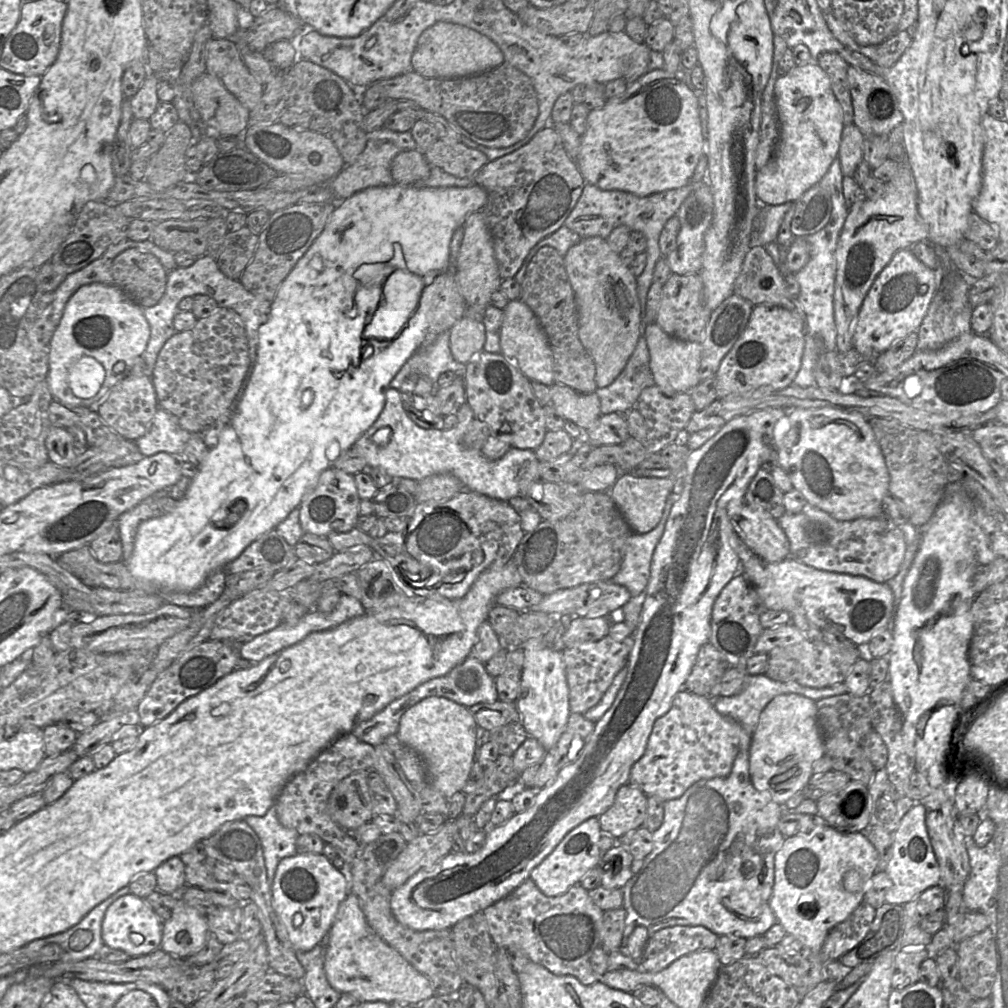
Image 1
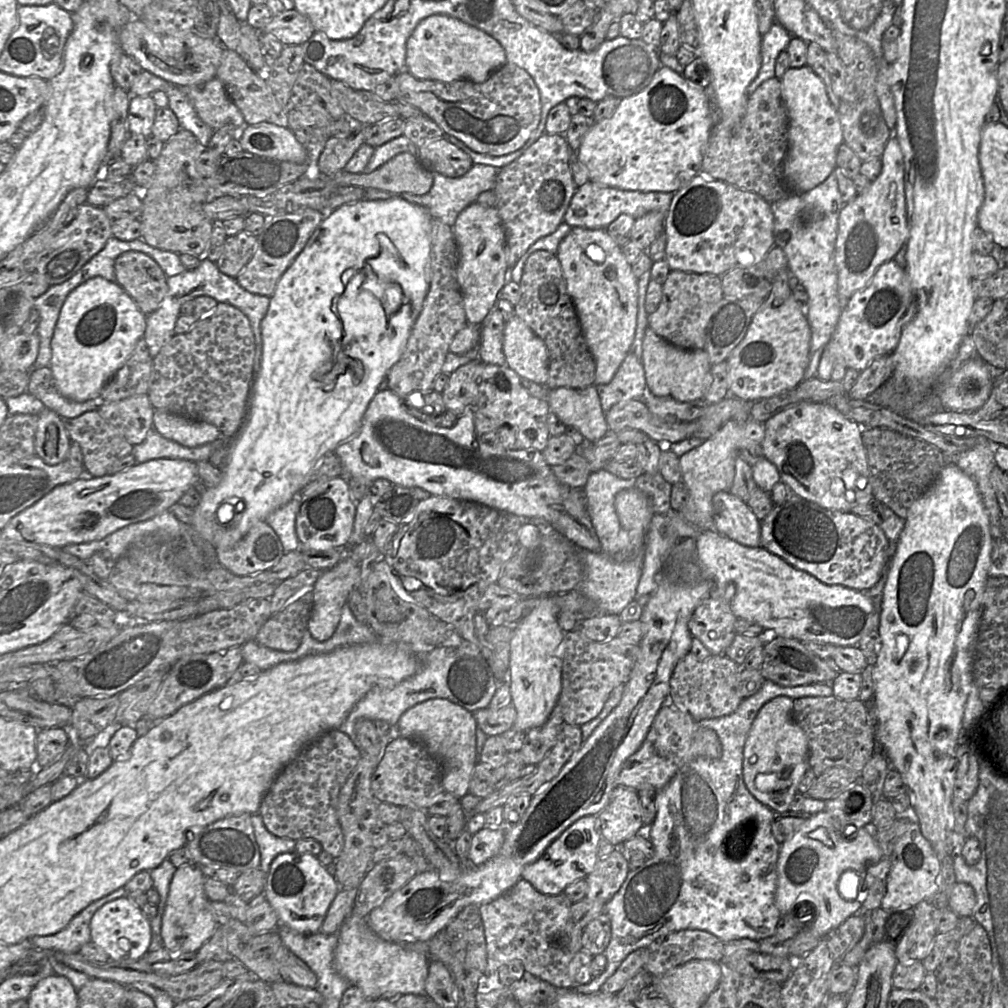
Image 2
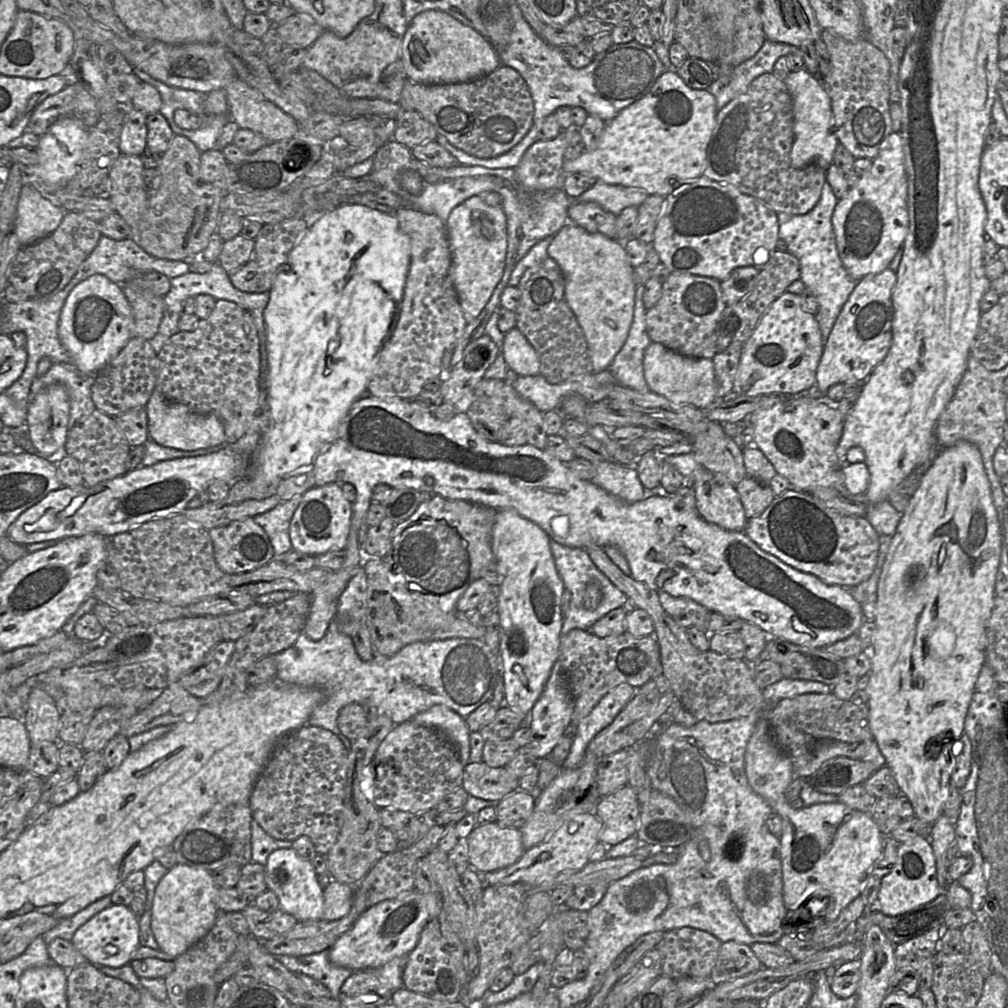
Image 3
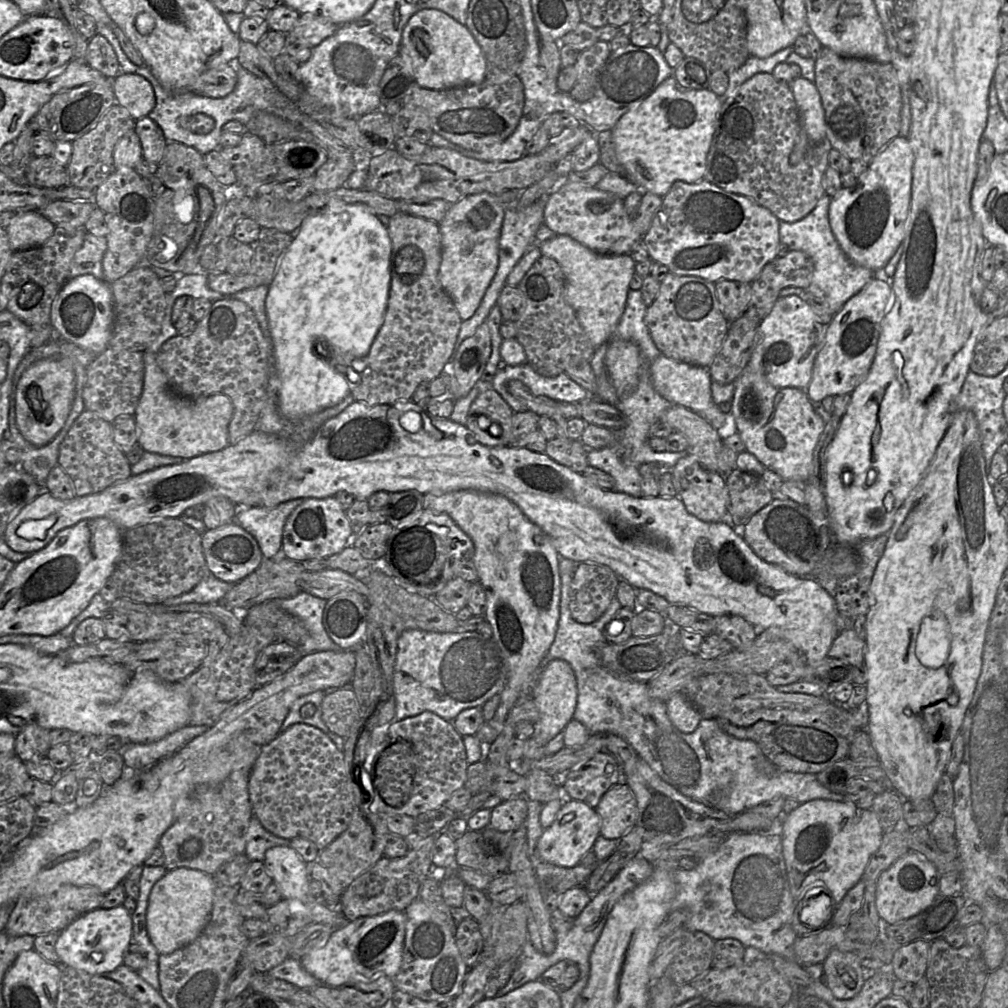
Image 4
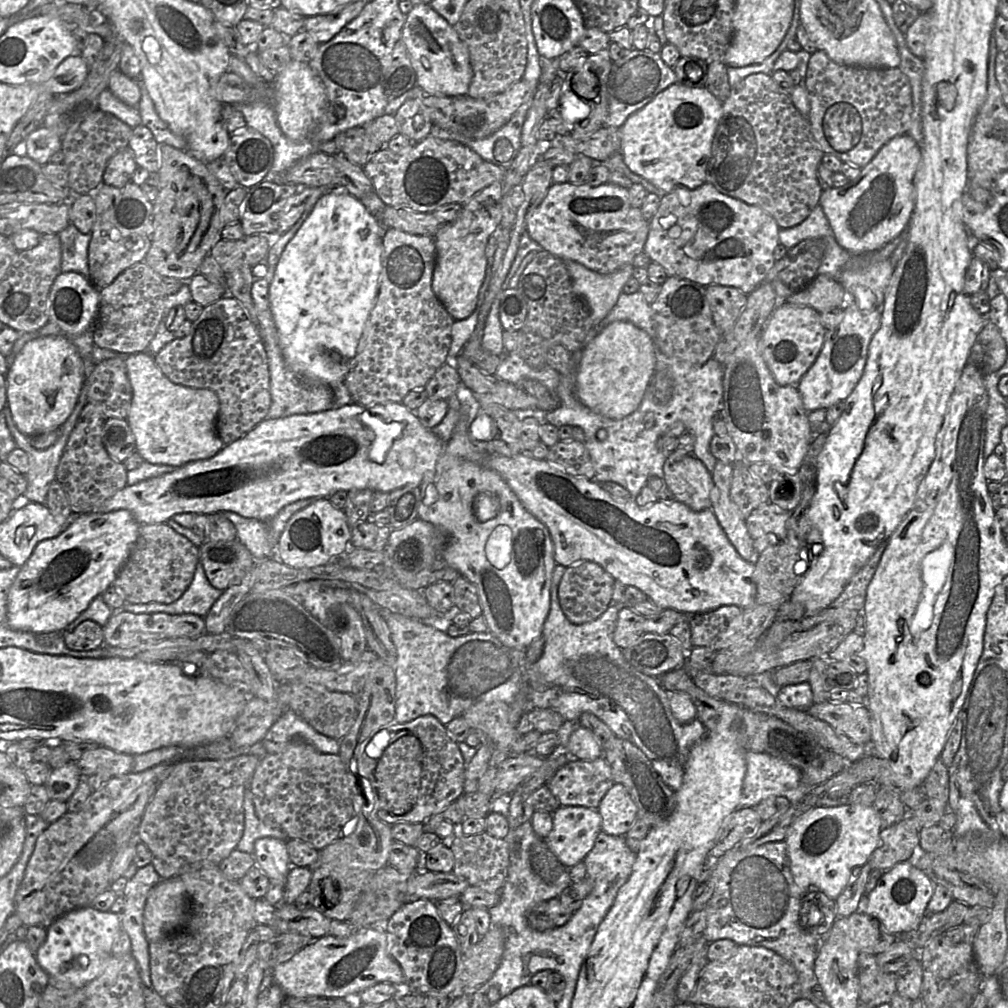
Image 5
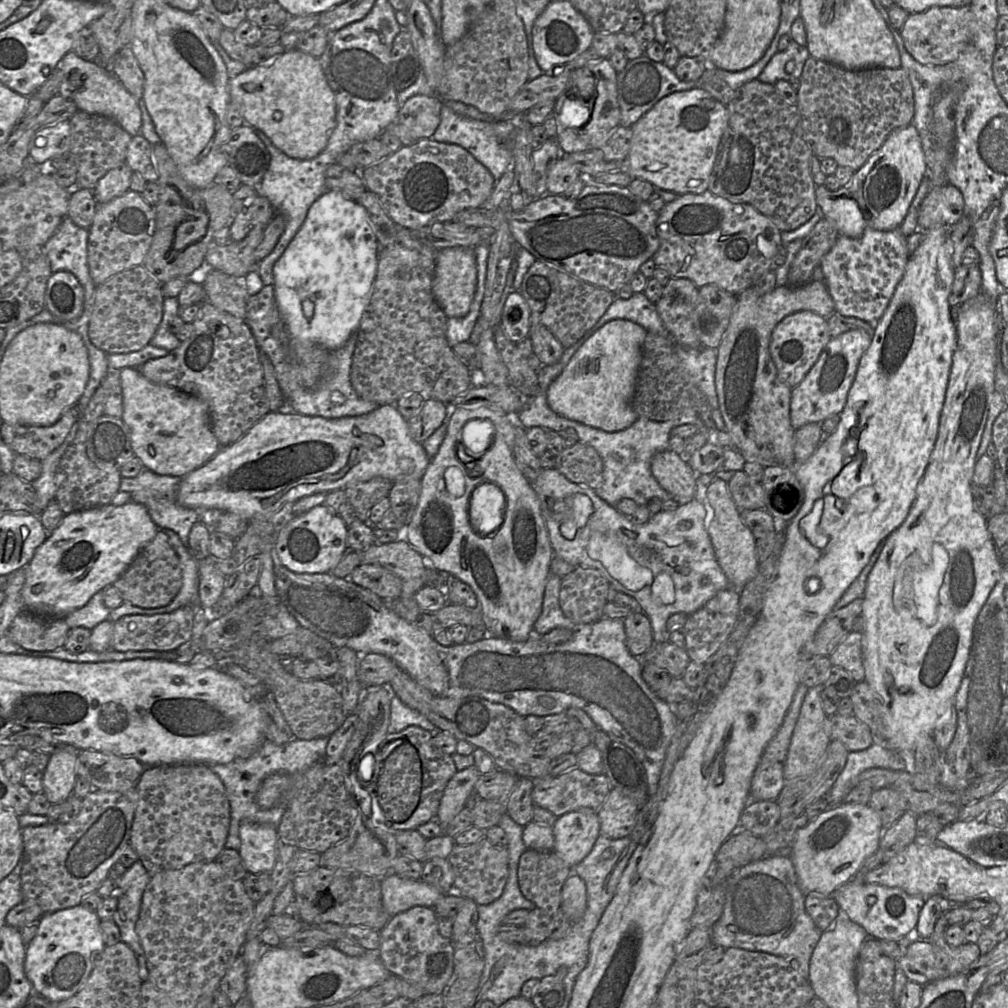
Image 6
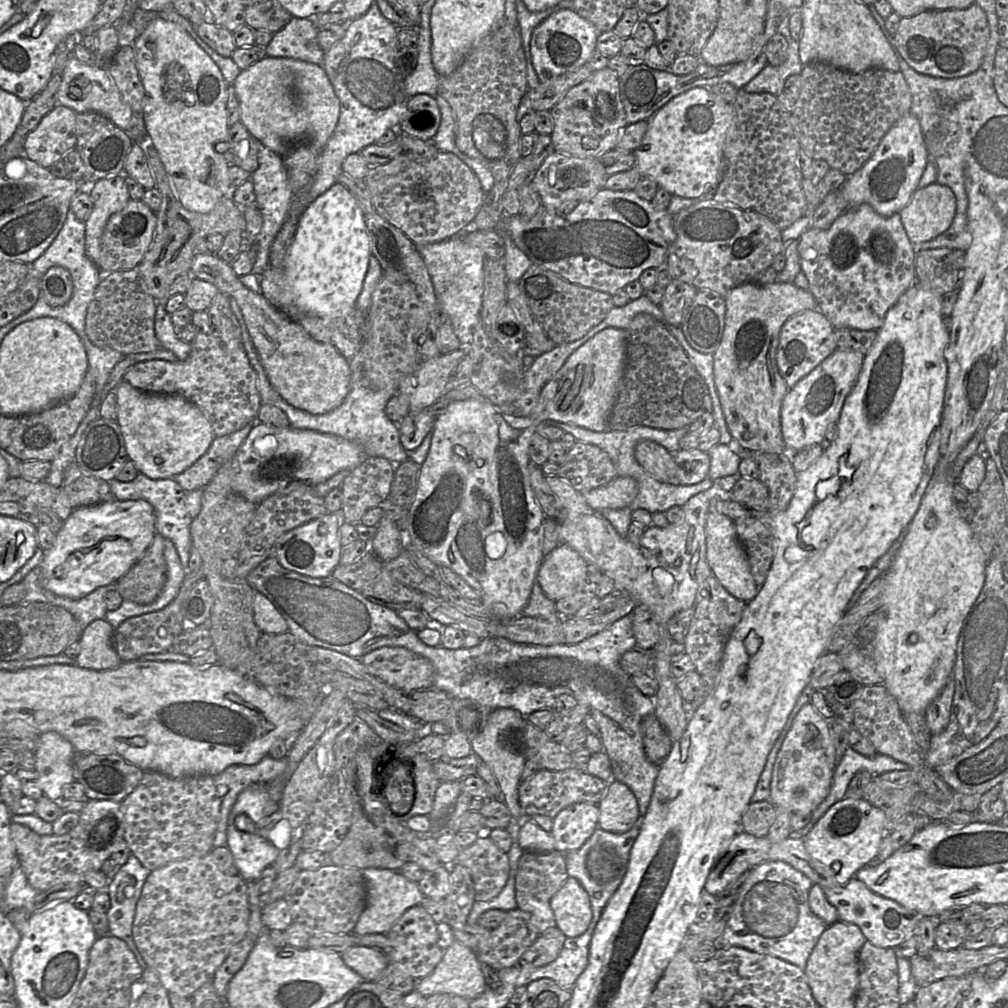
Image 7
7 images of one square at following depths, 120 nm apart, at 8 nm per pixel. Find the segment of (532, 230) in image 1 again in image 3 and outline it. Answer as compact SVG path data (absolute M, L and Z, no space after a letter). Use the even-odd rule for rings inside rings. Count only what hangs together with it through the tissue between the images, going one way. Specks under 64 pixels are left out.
M565 131L554 139L534 142L514 168L520 185L529 193L563 189L564 152L568 141Z

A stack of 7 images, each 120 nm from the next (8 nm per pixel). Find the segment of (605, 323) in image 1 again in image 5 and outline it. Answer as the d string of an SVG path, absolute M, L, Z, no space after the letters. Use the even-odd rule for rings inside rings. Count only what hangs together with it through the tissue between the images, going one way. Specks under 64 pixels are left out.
M572 260L563 262L572 279L574 291L588 306L594 325L616 305L634 269L632 264L628 264L613 273L600 274Z

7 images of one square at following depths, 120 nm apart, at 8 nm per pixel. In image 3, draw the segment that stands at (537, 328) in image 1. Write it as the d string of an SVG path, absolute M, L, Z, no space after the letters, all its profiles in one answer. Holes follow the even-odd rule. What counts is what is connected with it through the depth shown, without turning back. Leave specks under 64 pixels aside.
M518 328L505 334L503 354L507 365L519 376L540 375L539 357Z

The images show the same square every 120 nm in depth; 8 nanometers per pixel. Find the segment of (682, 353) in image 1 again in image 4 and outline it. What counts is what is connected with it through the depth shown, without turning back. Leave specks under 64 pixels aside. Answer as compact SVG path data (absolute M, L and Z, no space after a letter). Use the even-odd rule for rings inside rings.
M659 355L650 366L654 389L671 404L682 405L707 420L713 428L720 429L726 422L726 414L713 401L711 395L712 378L707 368L690 365Z

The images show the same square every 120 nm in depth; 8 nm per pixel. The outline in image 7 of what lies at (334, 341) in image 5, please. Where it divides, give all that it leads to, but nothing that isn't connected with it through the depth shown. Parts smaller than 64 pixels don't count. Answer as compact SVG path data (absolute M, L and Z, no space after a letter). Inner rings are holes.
M335 183L303 212L286 258L286 284L297 307L319 317L338 317L354 308L370 256L370 239L358 201L344 185Z

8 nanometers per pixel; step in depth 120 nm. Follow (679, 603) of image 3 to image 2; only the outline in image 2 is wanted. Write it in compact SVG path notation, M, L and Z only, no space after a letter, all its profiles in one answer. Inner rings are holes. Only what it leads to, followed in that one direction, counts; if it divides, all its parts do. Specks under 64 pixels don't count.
M709 597L695 608L688 621L691 635L699 639L712 655L724 655L737 634L737 617L730 608L730 600Z

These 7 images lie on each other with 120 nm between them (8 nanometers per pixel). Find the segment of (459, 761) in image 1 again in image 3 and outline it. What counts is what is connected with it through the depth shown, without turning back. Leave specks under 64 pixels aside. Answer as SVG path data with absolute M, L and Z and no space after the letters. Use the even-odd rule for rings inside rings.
M434 705L416 714L411 721L419 726L435 728L443 732L455 745L459 759L465 767L470 757L470 730L465 718L444 705Z

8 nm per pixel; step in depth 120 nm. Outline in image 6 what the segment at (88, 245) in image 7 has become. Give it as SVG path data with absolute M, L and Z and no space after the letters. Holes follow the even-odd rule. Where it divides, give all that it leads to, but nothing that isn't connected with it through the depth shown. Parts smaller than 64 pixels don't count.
M126 162L109 170L100 178L97 185L92 190L97 203L102 204L109 202L126 193L129 190L132 173L133 171Z

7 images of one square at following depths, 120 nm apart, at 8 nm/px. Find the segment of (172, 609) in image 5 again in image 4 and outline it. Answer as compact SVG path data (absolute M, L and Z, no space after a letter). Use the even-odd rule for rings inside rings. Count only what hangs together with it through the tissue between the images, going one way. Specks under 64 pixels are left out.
M208 571L191 591L168 598L162 604L174 606L185 603L220 603L231 588L232 584L219 580Z

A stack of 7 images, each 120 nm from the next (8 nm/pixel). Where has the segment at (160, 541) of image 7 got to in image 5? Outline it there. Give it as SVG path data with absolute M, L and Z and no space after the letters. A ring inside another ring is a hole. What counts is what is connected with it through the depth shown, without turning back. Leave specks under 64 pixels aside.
M167 523L141 525L137 542L126 563L120 569L114 585L123 594L125 603L170 604L178 600L191 584L196 566L200 562L200 547L173 530Z

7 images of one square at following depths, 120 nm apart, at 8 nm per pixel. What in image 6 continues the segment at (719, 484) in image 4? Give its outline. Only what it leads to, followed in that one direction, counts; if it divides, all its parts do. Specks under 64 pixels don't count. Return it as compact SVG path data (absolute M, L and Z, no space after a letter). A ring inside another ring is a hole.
M667 449L656 453L650 466L654 478L679 505L694 499L697 490L697 474L684 456Z

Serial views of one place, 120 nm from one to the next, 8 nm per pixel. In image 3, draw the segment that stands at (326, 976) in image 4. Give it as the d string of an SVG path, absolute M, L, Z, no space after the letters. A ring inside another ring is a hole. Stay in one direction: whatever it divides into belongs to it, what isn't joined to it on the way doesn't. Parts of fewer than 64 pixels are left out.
M413 890L368 907L354 925L329 948L332 964L353 971L378 968L395 957L408 955L417 945L422 929L430 920L425 896Z

